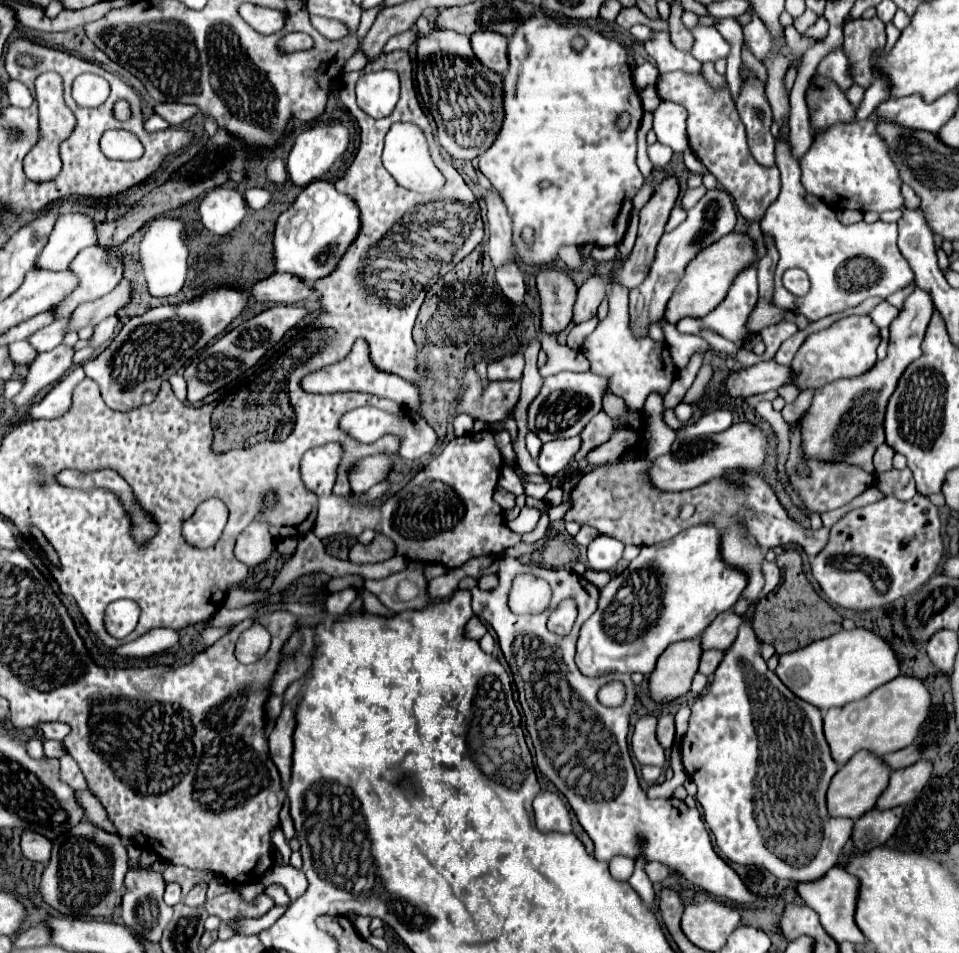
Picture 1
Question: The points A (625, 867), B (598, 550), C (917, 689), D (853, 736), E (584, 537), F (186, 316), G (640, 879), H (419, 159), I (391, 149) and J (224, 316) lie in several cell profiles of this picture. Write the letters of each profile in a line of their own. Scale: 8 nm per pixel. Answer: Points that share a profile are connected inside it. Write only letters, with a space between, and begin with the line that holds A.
A
B
C D
E
F J
G
H I

